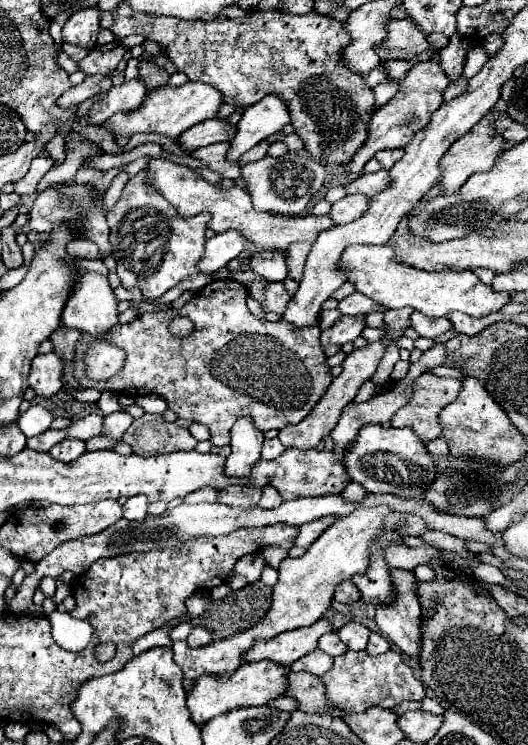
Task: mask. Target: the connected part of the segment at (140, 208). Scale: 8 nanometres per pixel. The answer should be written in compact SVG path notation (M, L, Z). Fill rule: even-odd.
M144 171L134 175L120 201L106 213L110 227L110 245L116 259L116 273L124 289L140 289L148 301L158 301L180 281L198 275L198 263L204 257L208 215L184 219L152 185L144 185Z

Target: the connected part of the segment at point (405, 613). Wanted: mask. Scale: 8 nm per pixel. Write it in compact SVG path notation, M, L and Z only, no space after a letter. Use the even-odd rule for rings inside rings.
M392 569L392 577L396 577L396 589L400 597L396 597L396 605L390 605L390 609L376 607L374 619L386 639L390 639L410 659L418 659L422 613L416 593L412 593L412 581L416 581L416 577L412 571L404 569Z

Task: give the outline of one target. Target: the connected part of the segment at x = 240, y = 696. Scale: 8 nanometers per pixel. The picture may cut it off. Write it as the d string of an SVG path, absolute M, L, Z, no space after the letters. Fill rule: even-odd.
M256 661L250 665L240 665L236 669L236 673L232 673L232 675L202 675L202 677L194 679L192 689L186 691L190 719L196 725L202 725L216 715L224 715L234 709L266 705L266 701L284 693L284 679L282 677L288 671L290 669L284 669L282 665L276 665L272 661Z

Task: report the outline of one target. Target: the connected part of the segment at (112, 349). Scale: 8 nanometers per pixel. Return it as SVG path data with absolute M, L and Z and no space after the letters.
M97 340L86 352L86 373L91 379L108 379L124 363L126 353L119 347Z

